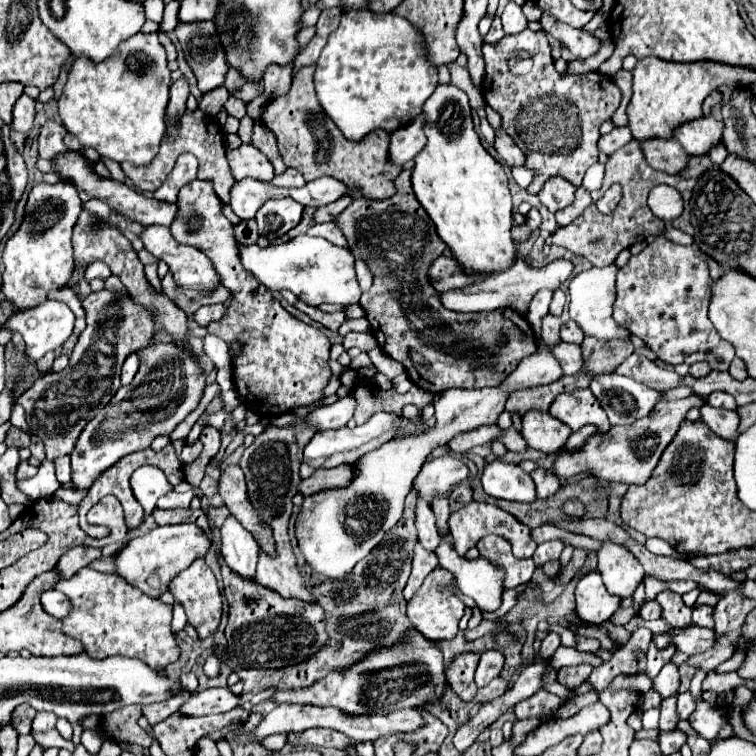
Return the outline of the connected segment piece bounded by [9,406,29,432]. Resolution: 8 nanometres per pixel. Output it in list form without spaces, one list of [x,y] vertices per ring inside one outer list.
[[[15,406],[15,410],[13,410],[13,414],[11,414],[11,420],[9,420],[13,426],[17,426],[17,428],[21,428],[21,430],[25,430],[25,432],[29,432],[29,426],[27,426],[27,422],[25,422],[25,410],[21,408],[21,406]]]

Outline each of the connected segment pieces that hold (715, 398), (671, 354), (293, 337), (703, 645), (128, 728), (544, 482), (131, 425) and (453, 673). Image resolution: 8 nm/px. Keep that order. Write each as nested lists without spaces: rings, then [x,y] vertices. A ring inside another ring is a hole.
[[[713,392],[713,394],[707,398],[707,402],[709,402],[713,408],[727,408],[727,410],[735,410],[735,408],[737,408],[735,400],[733,400],[731,394],[727,394],[727,392]]]
[[[659,236],[617,272],[613,318],[619,326],[639,336],[667,366],[707,362],[711,370],[727,370],[735,350],[719,338],[707,316],[711,284],[707,258],[699,246],[681,246]]]
[[[193,180],[187,186],[183,186],[179,190],[177,208],[179,208],[177,218],[169,226],[171,234],[175,236],[177,242],[203,250],[203,254],[213,262],[215,270],[221,274],[223,286],[233,296],[227,310],[225,310],[225,316],[217,322],[211,322],[209,332],[223,338],[227,344],[231,344],[235,340],[243,342],[243,352],[237,356],[237,360],[233,364],[233,382],[235,382],[237,394],[239,394],[241,402],[245,404],[245,408],[255,410],[265,418],[275,418],[283,412],[289,412],[295,406],[309,406],[309,404],[321,400],[323,388],[327,386],[327,382],[331,378],[331,370],[327,364],[329,362],[329,348],[331,348],[329,338],[321,330],[307,326],[305,322],[291,316],[279,304],[279,300],[267,290],[267,286],[263,286],[253,274],[247,274],[247,270],[243,270],[241,260],[239,260],[239,246],[233,238],[233,224],[223,216],[223,212],[221,212],[223,204],[219,202],[219,198],[215,198],[215,192],[211,190],[211,182]]]
[[[689,626],[681,634],[673,636],[673,644],[675,644],[677,650],[685,652],[687,656],[699,654],[703,650],[709,650],[715,644],[715,630],[699,628],[699,626]]]
[[[127,706],[127,708],[119,708],[111,714],[107,714],[105,718],[101,718],[101,724],[103,724],[105,734],[111,736],[111,740],[131,742],[131,744],[139,744],[143,748],[149,748],[151,738],[137,724],[139,718],[141,718],[141,706]]]
[[[535,468],[531,472],[531,478],[535,482],[535,490],[537,490],[537,498],[547,498],[551,494],[555,494],[559,490],[559,480],[551,470],[545,468]]]
[[[151,344],[139,350],[137,354],[141,366],[133,382],[117,390],[117,394],[109,404],[111,410],[105,410],[91,422],[87,422],[83,434],[79,436],[71,452],[73,482],[77,484],[77,490],[89,490],[93,480],[103,470],[107,470],[107,466],[113,466],[119,458],[149,448],[157,436],[169,436],[177,428],[177,424],[181,424],[201,402],[207,380],[205,380],[205,370],[193,350],[175,344]],[[129,396],[139,396],[139,398],[153,396],[153,408],[151,406],[147,408],[143,404],[139,406],[137,412],[129,412],[129,408],[125,412],[125,398]]]
[[[459,654],[447,670],[447,682],[451,690],[463,700],[471,702],[477,694],[477,686],[473,680],[473,674],[479,664],[479,654]]]

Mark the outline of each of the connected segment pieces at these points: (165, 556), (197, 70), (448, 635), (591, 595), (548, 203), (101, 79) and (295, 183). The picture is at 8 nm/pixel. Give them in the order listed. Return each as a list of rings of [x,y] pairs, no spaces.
[[[175,524],[175,526],[159,526],[145,536],[133,538],[127,548],[115,556],[117,574],[123,576],[129,584],[141,588],[147,596],[159,598],[169,590],[171,578],[175,578],[181,570],[189,568],[193,560],[203,558],[211,546],[205,530],[195,524]]]
[[[215,22],[179,24],[175,36],[185,52],[185,60],[191,66],[201,92],[211,92],[225,82],[227,64],[225,52],[215,32]]]
[[[437,568],[431,576],[425,578],[423,586],[407,604],[407,618],[411,620],[415,630],[427,640],[453,640],[459,632],[459,620],[463,618],[463,610],[465,604],[453,594],[453,574],[443,568]]]
[[[599,572],[583,576],[577,584],[575,596],[577,596],[577,616],[589,626],[599,626],[607,622],[621,604],[621,598],[615,598],[607,592]]]
[[[551,178],[551,182],[547,182],[547,186],[543,186],[543,190],[539,192],[539,200],[549,212],[555,214],[557,210],[563,210],[573,202],[575,190],[577,188],[571,186],[571,182],[567,182],[565,178]]]
[[[135,34],[119,44],[117,54],[95,64],[85,56],[73,60],[67,84],[59,98],[59,116],[67,132],[75,134],[83,148],[91,146],[115,162],[145,166],[159,150],[165,132],[165,108],[169,102],[167,58],[157,34]]]
[[[287,168],[283,174],[275,176],[275,178],[271,180],[271,184],[275,184],[275,186],[283,186],[283,188],[299,188],[299,186],[305,184],[305,178],[299,174],[299,170],[295,170],[295,168]]]

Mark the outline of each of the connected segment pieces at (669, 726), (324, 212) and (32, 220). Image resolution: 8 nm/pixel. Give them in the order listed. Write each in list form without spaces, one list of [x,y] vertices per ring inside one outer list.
[[[677,696],[665,698],[661,702],[661,718],[659,718],[659,730],[671,732],[677,728],[679,722],[679,714],[677,714]]]
[[[343,196],[343,198],[339,198],[337,202],[331,202],[331,204],[327,204],[327,206],[321,206],[321,208],[315,210],[313,220],[315,220],[315,222],[331,222],[331,220],[335,220],[351,202],[353,202],[351,196]]]
[[[43,182],[29,192],[27,216],[3,250],[3,292],[15,308],[33,308],[47,300],[49,290],[63,288],[69,282],[73,274],[71,232],[81,208],[77,188],[69,182],[57,182],[53,186]]]

